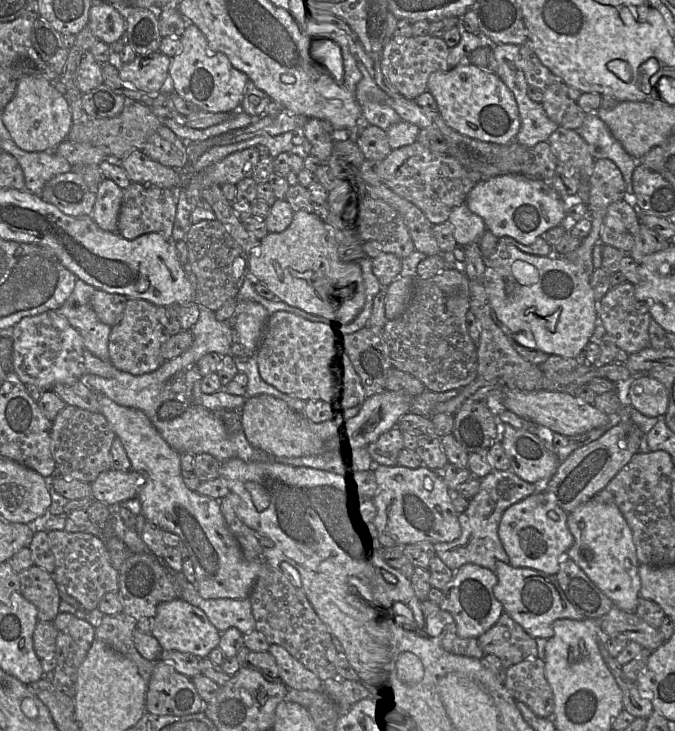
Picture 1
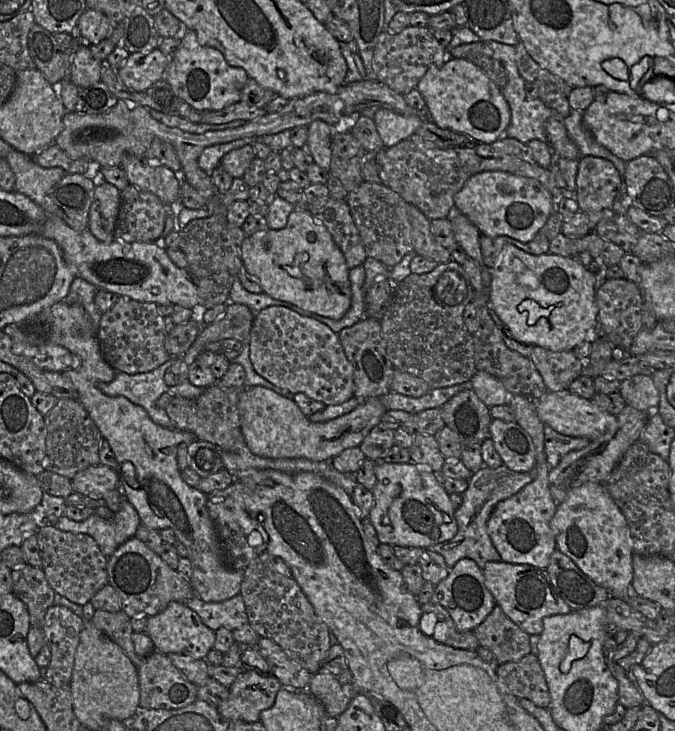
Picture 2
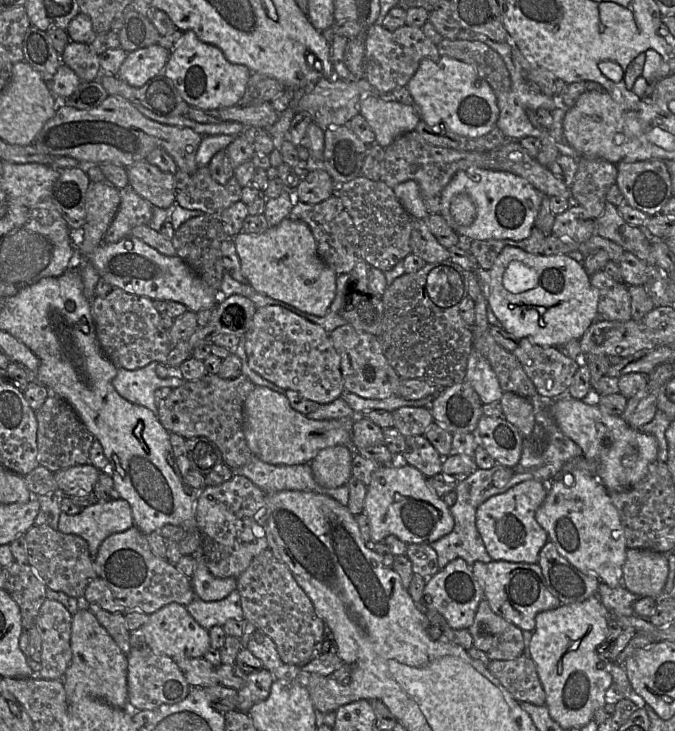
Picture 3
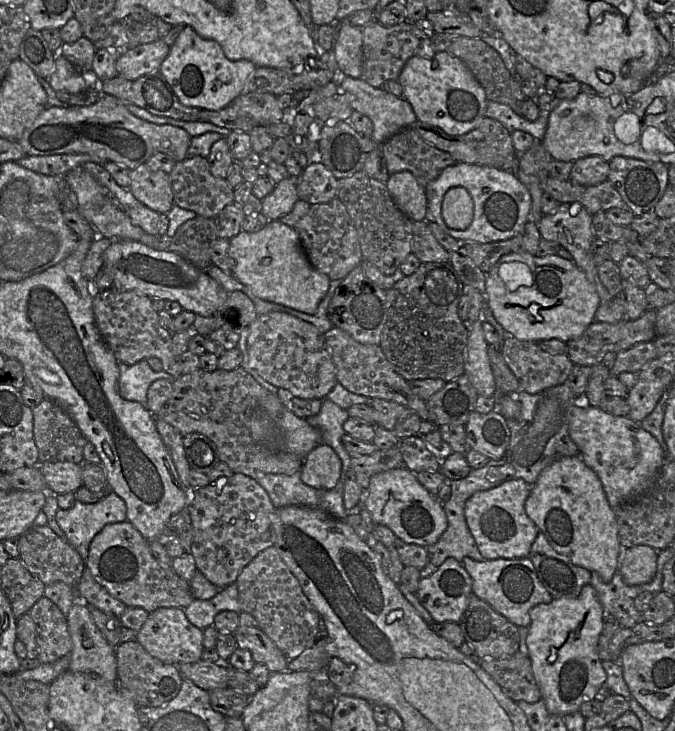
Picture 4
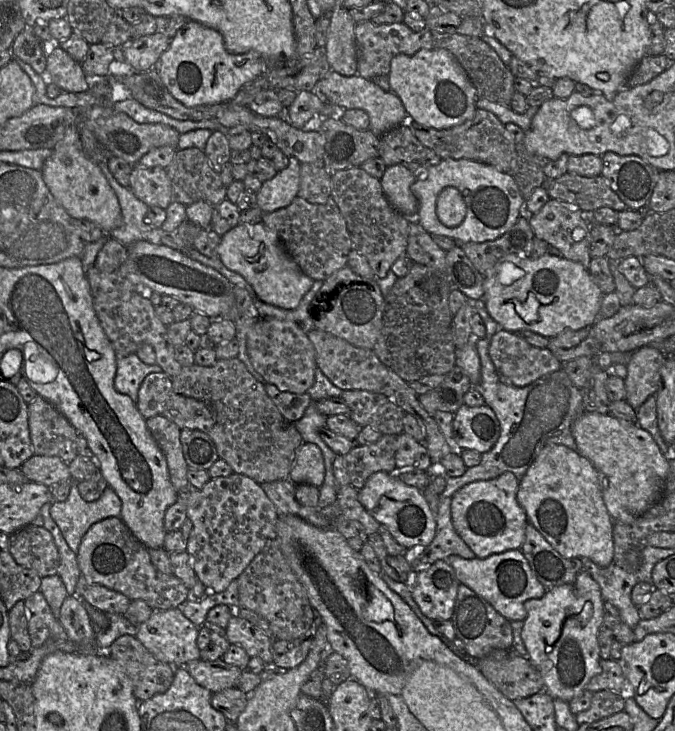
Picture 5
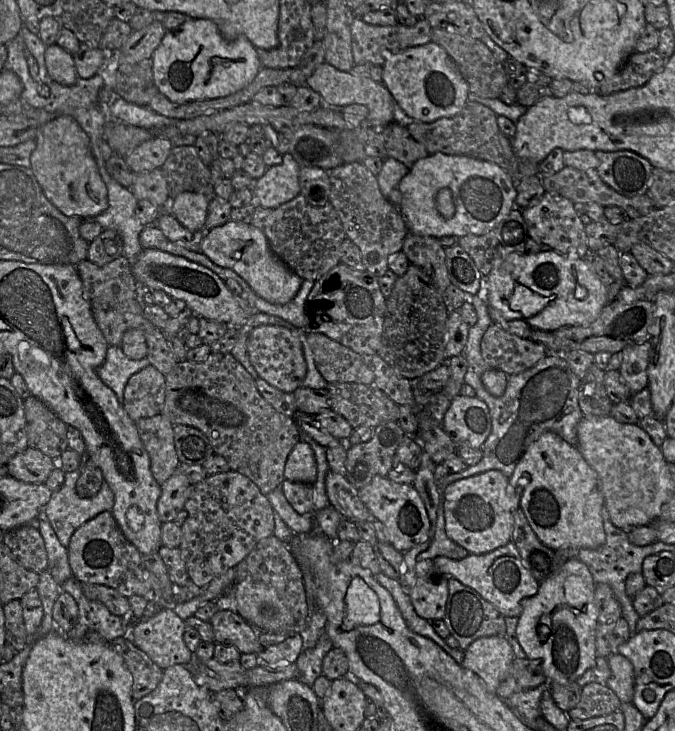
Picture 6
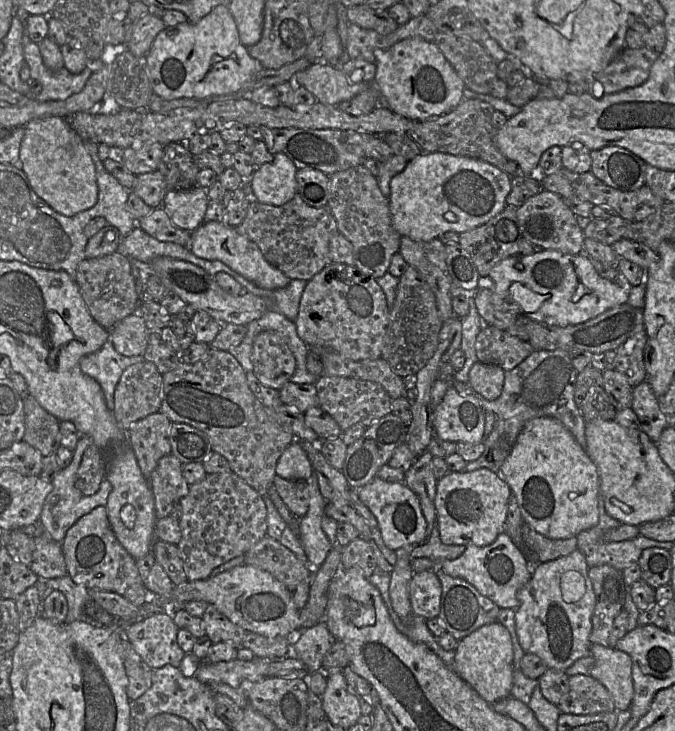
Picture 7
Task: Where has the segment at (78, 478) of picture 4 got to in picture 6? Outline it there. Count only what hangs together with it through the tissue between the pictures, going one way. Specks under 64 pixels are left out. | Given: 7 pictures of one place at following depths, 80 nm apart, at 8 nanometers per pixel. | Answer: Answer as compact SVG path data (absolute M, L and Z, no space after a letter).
M28 447L6 464L8 475L26 483L45 484L52 470L58 465L39 450Z

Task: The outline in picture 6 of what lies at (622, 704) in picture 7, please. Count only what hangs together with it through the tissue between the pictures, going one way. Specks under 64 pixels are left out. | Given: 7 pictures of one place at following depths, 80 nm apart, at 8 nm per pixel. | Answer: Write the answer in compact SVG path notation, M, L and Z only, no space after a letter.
M611 654L607 658L611 676L606 686L610 688L623 703L633 702L634 670L631 662L621 654Z

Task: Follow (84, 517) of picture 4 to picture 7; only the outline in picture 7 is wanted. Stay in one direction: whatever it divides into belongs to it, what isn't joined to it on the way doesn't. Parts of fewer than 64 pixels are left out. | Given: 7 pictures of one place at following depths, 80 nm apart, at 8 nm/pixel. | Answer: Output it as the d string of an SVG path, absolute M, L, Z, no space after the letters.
M86 435L79 438L77 446L73 451L73 458L69 466L60 469L52 478L53 489L47 496L42 513L37 524L43 527L43 531L47 532L51 539L59 544L64 540L67 531L84 515L90 513L95 508L105 507L108 496L112 492L111 483L105 478L98 490L92 496L84 496L76 487L76 475L80 466L84 451L92 445L92 439Z

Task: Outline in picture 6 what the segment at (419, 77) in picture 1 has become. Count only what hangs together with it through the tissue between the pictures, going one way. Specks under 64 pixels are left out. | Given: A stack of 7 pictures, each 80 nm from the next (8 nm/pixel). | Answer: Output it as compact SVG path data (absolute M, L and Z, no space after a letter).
M354 17L351 25L352 54L355 64L383 66L384 52L397 53L431 41L432 28L424 17L415 25L406 27L371 25Z

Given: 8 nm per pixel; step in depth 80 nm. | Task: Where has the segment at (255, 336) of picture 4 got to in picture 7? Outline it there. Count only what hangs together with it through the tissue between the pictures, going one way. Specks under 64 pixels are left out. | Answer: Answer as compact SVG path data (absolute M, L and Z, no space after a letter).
M272 330L262 331L253 341L253 373L265 386L282 389L296 370L296 359L286 338Z

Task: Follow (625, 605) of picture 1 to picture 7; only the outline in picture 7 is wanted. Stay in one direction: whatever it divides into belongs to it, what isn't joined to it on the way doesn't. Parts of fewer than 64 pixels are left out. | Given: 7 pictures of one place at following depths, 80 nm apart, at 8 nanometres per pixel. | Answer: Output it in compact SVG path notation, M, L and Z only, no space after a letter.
M557 419L529 420L501 466L524 521L550 539L566 539L598 524L600 475L586 451Z

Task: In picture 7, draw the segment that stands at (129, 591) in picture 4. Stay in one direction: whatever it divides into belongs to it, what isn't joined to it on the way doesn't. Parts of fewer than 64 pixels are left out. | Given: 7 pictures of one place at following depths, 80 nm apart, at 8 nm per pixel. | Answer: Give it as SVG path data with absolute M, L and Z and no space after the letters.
M97 507L90 513L81 517L66 533L64 540L60 543L67 574L76 583L87 589L99 589L124 595L125 591L134 586L142 585L142 579L136 566L136 560L123 548L116 538L109 523L105 507Z

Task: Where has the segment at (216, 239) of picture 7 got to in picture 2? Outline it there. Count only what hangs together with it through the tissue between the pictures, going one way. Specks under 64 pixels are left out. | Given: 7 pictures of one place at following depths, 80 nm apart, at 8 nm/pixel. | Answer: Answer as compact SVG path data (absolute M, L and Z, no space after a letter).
M305 207L295 208L287 224L279 230L267 229L263 233L247 236L240 245L241 259L248 273L255 276L265 294L290 302L299 308L334 320L345 316L351 306L349 269L339 247L326 227L318 222Z

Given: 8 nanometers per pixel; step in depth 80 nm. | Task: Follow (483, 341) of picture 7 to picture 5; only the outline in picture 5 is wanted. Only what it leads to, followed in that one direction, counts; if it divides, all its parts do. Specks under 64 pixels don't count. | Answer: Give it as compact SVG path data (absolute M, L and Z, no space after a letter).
M500 328L490 338L488 353L497 373L500 376L507 377L511 381L511 383L517 387L527 386L538 378L563 368L563 363L558 358L556 358L549 349L533 346L526 342L518 334L508 332L502 328Z

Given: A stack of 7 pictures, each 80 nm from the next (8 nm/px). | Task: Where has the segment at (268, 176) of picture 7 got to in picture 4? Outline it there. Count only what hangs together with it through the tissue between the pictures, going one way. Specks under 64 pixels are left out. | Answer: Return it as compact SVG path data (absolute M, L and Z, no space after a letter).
M292 176L276 183L273 191L261 200L261 213L269 221L279 220L282 216L288 214L299 199L297 185L298 178Z

